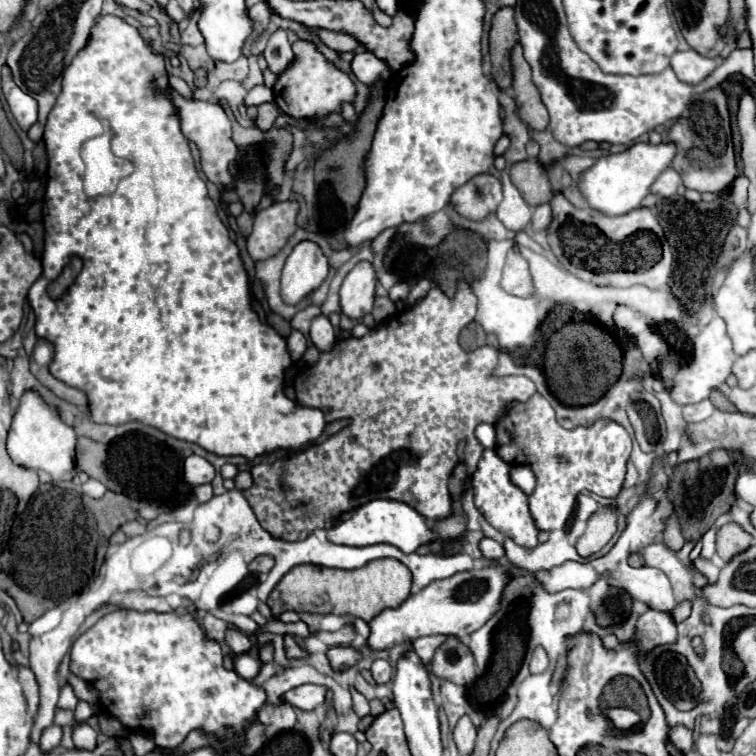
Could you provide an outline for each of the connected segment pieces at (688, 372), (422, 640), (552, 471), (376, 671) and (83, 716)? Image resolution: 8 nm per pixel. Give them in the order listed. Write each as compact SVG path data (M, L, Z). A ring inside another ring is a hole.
M714 317L702 329L702 333L692 339L692 345L694 345L694 359L676 373L676 389L672 389L672 393L670 393L670 397L678 405L698 403L698 401L706 399L712 389L718 389L726 381L726 377L730 375L732 363L736 359L736 353L732 351L732 341L726 333L726 323L722 317Z
M430 635L430 637L418 637L414 639L410 645L414 649L414 653L424 661L424 665L428 665L432 661L432 655L436 651L436 647L440 647L444 643L444 635Z
M534 393L526 403L512 403L508 415L496 423L496 453L502 459L526 459L536 473L538 483L528 503L540 531L564 529L572 517L576 497L584 489L614 499L624 481L630 449L632 439L626 429L610 419L596 421L588 429L562 429L556 423L554 409L540 393ZM562 459L568 459L568 463Z
M376 659L372 663L370 671L372 671L372 677L374 677L376 683L388 683L392 679L392 673L394 673L392 665L386 659Z
M78 701L78 707L74 709L74 717L76 717L76 723L82 723L86 721L88 717L96 715L96 711L86 703L86 701Z

